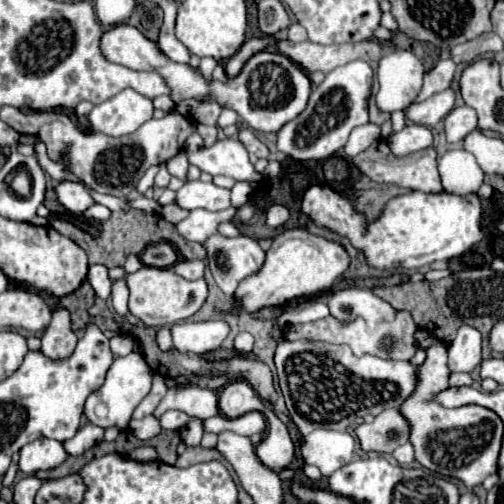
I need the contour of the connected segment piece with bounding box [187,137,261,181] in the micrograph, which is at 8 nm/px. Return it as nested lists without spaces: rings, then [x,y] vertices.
[[[219,139],[211,147],[201,147],[199,151],[187,155],[189,163],[209,175],[227,175],[235,181],[261,179],[261,173],[257,173],[249,161],[247,149],[237,139]]]

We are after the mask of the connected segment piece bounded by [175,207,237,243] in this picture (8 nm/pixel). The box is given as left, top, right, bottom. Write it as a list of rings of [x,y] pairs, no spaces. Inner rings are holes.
[[[235,207],[223,209],[219,213],[211,213],[211,211],[205,211],[205,209],[193,209],[189,213],[189,217],[179,221],[175,227],[177,227],[177,233],[183,239],[187,239],[187,241],[199,241],[201,243],[207,237],[217,233],[217,225],[219,223],[231,221],[235,213],[237,213]]]

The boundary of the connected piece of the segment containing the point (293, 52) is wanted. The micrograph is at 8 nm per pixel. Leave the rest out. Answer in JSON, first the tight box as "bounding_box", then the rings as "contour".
{"bounding_box":[277,41,381,73],"contour":[[[279,41],[277,51],[289,57],[299,67],[303,67],[307,73],[313,73],[313,71],[329,73],[335,67],[345,65],[357,57],[367,61],[371,67],[377,67],[381,59],[381,55],[377,55],[375,41],[343,43],[343,45],[317,45],[311,41],[303,41],[303,43]]]}

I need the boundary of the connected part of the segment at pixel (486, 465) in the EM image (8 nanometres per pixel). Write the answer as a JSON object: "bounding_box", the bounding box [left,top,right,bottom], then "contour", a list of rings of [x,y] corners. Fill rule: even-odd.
{"bounding_box":[399,342,503,489],"contour":[[[441,342],[431,343],[431,347],[425,349],[427,357],[417,369],[417,385],[415,391],[401,403],[399,411],[403,417],[407,417],[409,423],[409,441],[415,449],[415,461],[423,467],[443,475],[463,481],[469,489],[483,483],[485,477],[497,471],[497,455],[501,447],[501,435],[503,435],[503,423],[495,413],[489,409],[483,409],[479,405],[465,405],[459,409],[445,409],[434,400],[436,392],[448,387],[450,371],[447,366],[447,347]]]}

